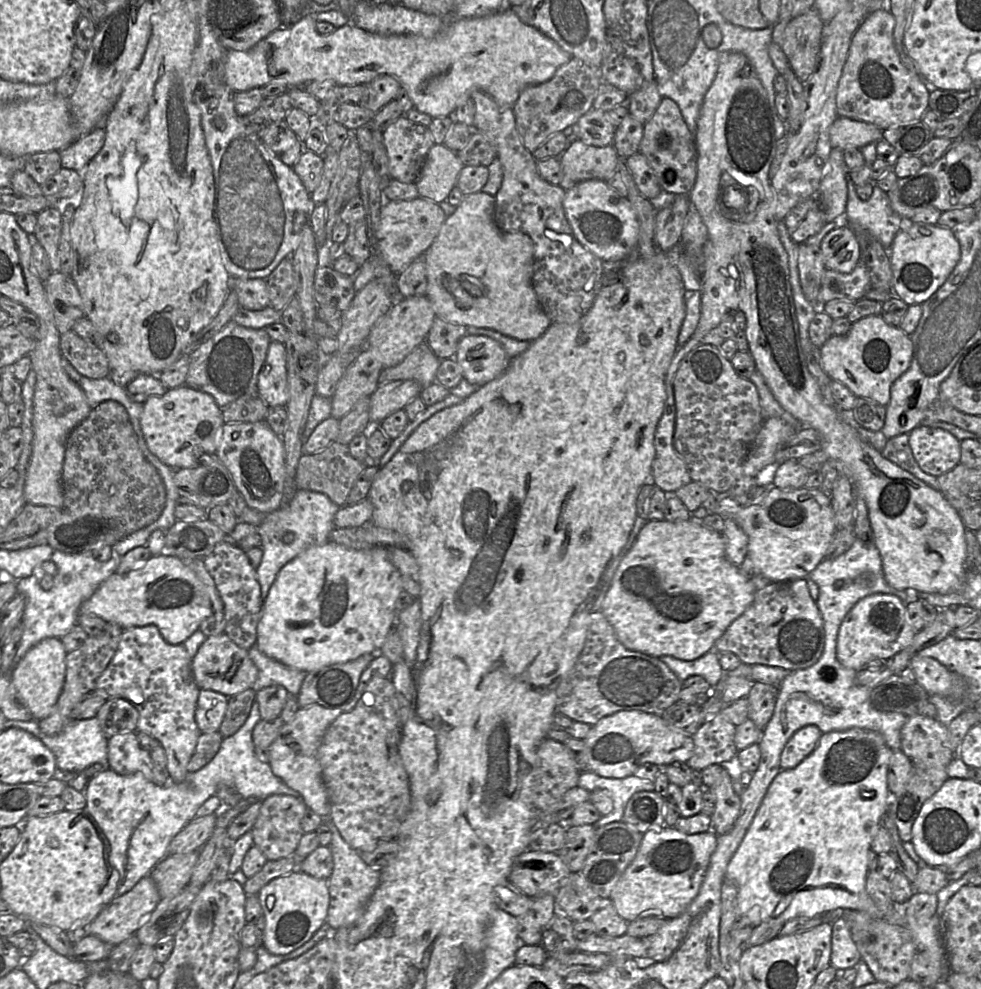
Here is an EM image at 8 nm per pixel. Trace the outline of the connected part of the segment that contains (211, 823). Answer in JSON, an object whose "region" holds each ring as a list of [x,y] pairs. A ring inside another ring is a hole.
{"region":[[[217,815],[193,818],[171,841],[168,854],[187,854],[200,850],[211,837],[217,822]]]}

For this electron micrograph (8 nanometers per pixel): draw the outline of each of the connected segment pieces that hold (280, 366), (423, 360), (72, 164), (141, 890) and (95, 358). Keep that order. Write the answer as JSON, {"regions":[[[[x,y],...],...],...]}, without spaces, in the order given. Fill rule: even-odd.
{"regions":[[[[270,341],[265,362],[258,374],[257,390],[268,406],[285,406],[288,401],[287,359],[283,343]]],[[[426,342],[417,346],[400,364],[383,368],[379,384],[397,380],[414,380],[422,389],[435,382],[440,359],[433,353]]],[[[103,126],[96,127],[59,151],[62,168],[83,172],[99,153],[105,142]]],[[[149,875],[143,877],[131,890],[114,899],[104,907],[95,919],[86,926],[87,935],[94,935],[111,946],[116,946],[134,935],[143,920],[157,906],[161,897]]],[[[73,331],[60,334],[59,346],[65,358],[75,370],[90,379],[109,376],[110,367],[103,351],[92,341],[78,336]]]]}

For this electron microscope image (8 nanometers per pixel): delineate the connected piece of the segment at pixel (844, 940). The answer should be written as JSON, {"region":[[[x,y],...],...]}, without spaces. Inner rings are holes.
{"region":[[[840,917],[831,924],[833,931],[830,964],[837,971],[855,967],[861,960],[861,955],[857,944],[852,938],[847,921]]]}

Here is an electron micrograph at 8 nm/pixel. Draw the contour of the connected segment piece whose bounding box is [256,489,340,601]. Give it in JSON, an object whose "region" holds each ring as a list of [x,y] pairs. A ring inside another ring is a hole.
{"region":[[[299,489],[296,490],[288,503],[265,515],[264,520],[256,527],[256,534],[261,538],[260,548],[263,551],[261,563],[256,569],[263,601],[267,597],[278,572],[284,565],[309,547],[319,546],[329,541],[329,535],[334,529],[335,514],[339,509],[340,507],[325,494]],[[288,532],[294,535],[294,540],[290,544],[285,544],[282,537]]]}

